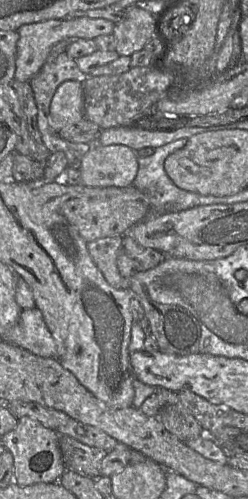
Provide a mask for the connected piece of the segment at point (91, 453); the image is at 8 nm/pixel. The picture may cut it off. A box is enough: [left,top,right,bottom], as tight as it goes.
[59,435,106,479]

